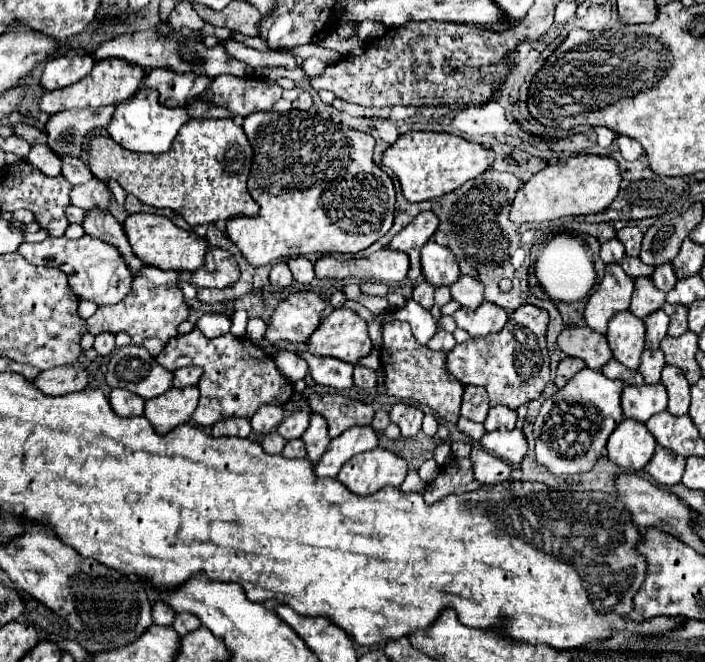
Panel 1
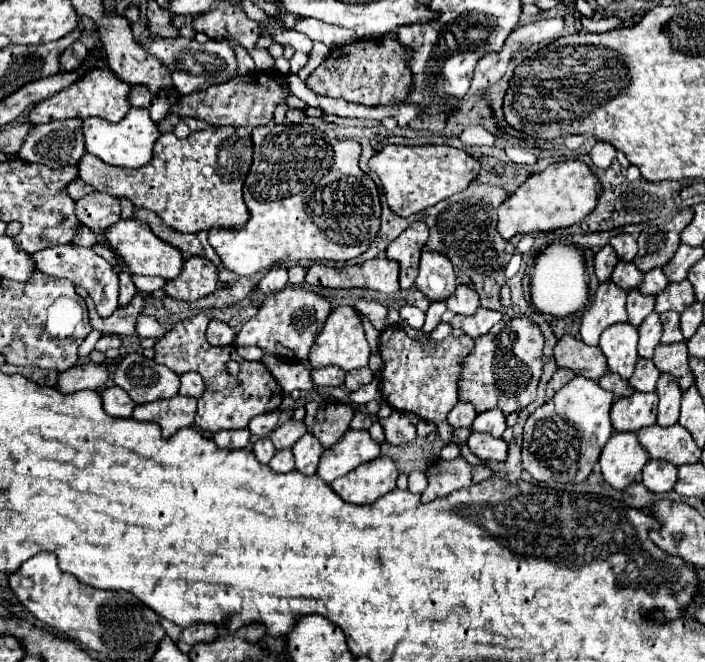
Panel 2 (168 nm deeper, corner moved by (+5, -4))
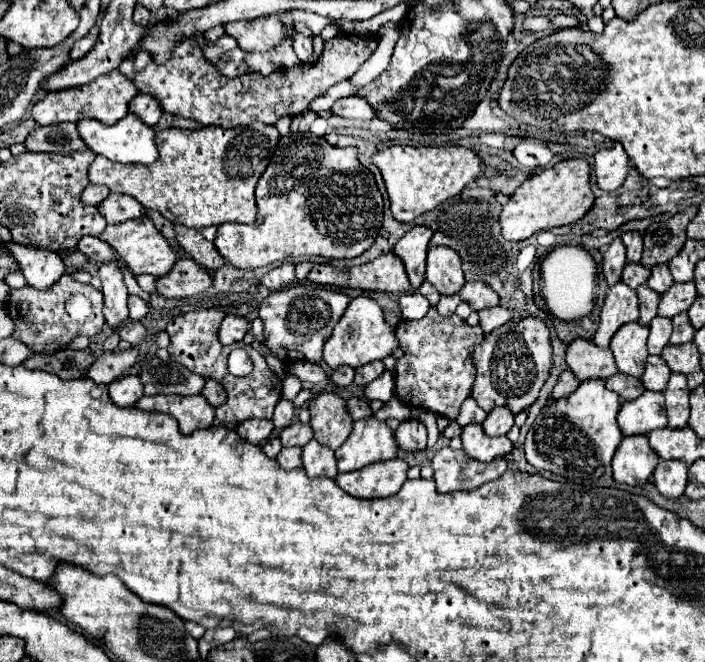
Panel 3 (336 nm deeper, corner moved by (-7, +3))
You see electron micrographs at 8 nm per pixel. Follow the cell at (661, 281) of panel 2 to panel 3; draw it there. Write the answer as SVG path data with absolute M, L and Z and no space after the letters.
M656 265L656 267L652 267L652 275L648 279L648 285L654 291L664 293L664 291L668 291L668 287L672 283L674 283L674 279L672 279L672 273L668 271L668 265Z

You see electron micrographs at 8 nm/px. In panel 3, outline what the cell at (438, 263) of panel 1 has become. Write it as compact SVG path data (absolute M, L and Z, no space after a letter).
M430 247L426 279L438 289L440 295L456 295L464 287L460 255L456 255L450 247Z

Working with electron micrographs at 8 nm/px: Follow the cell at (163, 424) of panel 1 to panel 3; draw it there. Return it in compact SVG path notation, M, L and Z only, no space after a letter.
M152 395L142 397L136 407L142 411L166 411L180 423L180 431L184 435L190 435L192 431L210 427L214 423L214 407L206 403L204 395Z

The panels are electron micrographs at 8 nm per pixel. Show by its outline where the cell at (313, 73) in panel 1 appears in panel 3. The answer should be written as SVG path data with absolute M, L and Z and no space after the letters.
M296 33L294 35L294 51L296 51L296 55L302 63L310 61L310 57L312 57L312 39L304 37L302 33Z

